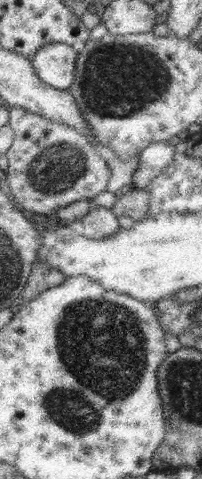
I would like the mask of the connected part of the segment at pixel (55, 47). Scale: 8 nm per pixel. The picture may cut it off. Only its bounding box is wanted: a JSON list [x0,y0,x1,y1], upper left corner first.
[30,44,76,90]

